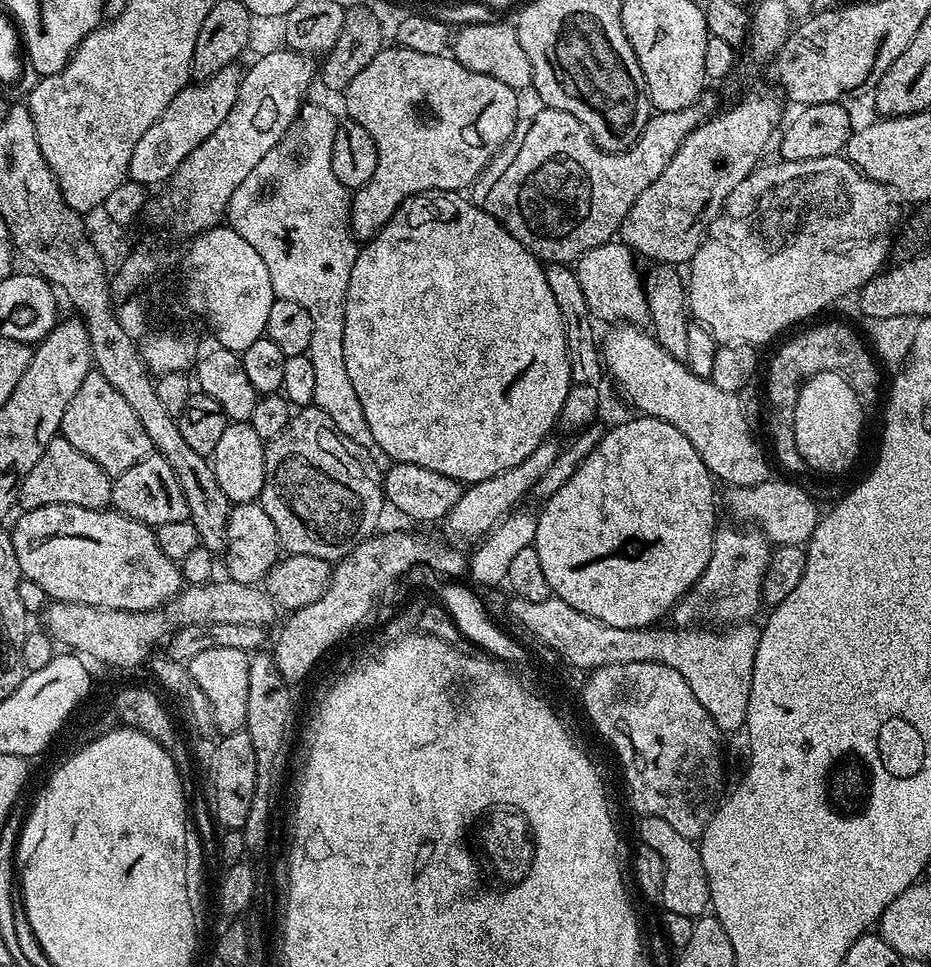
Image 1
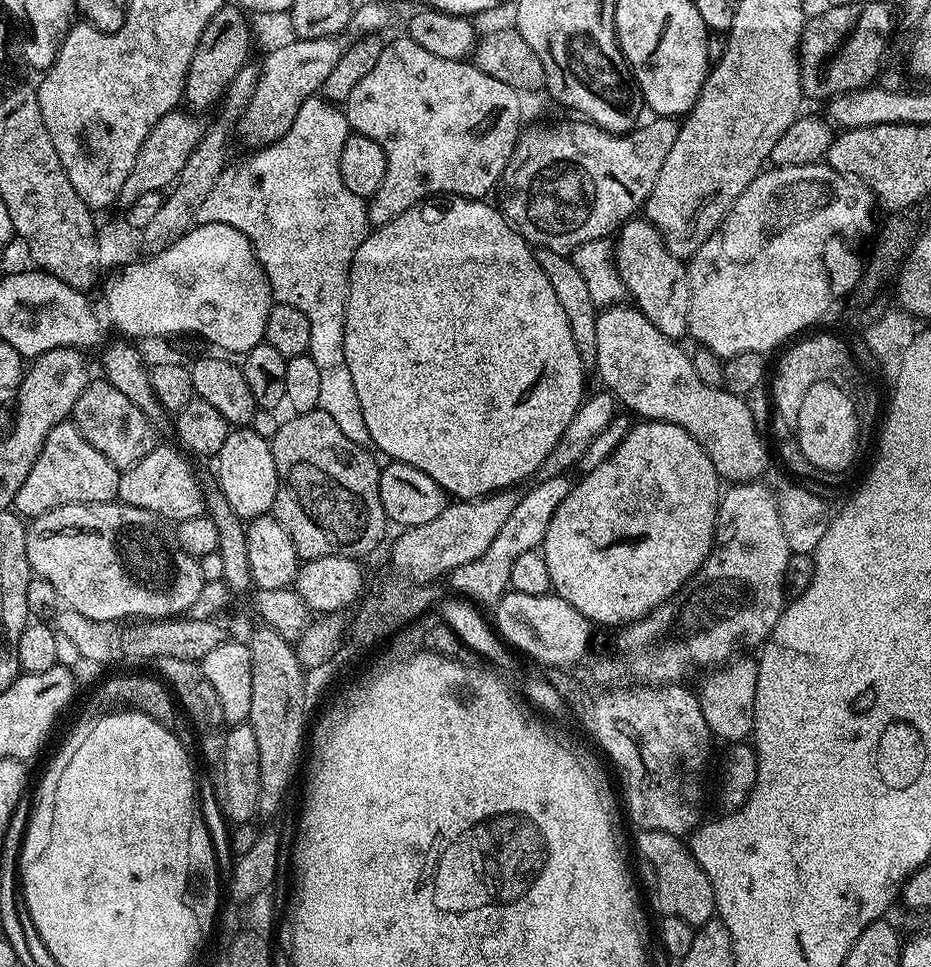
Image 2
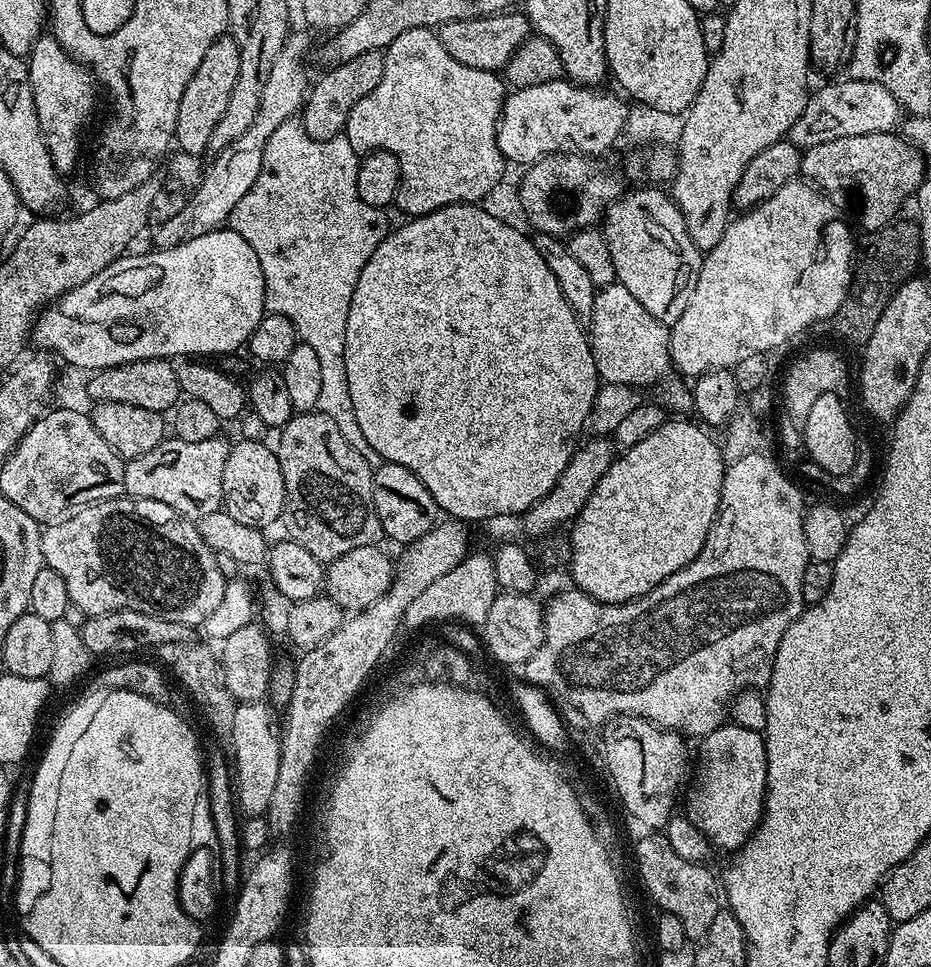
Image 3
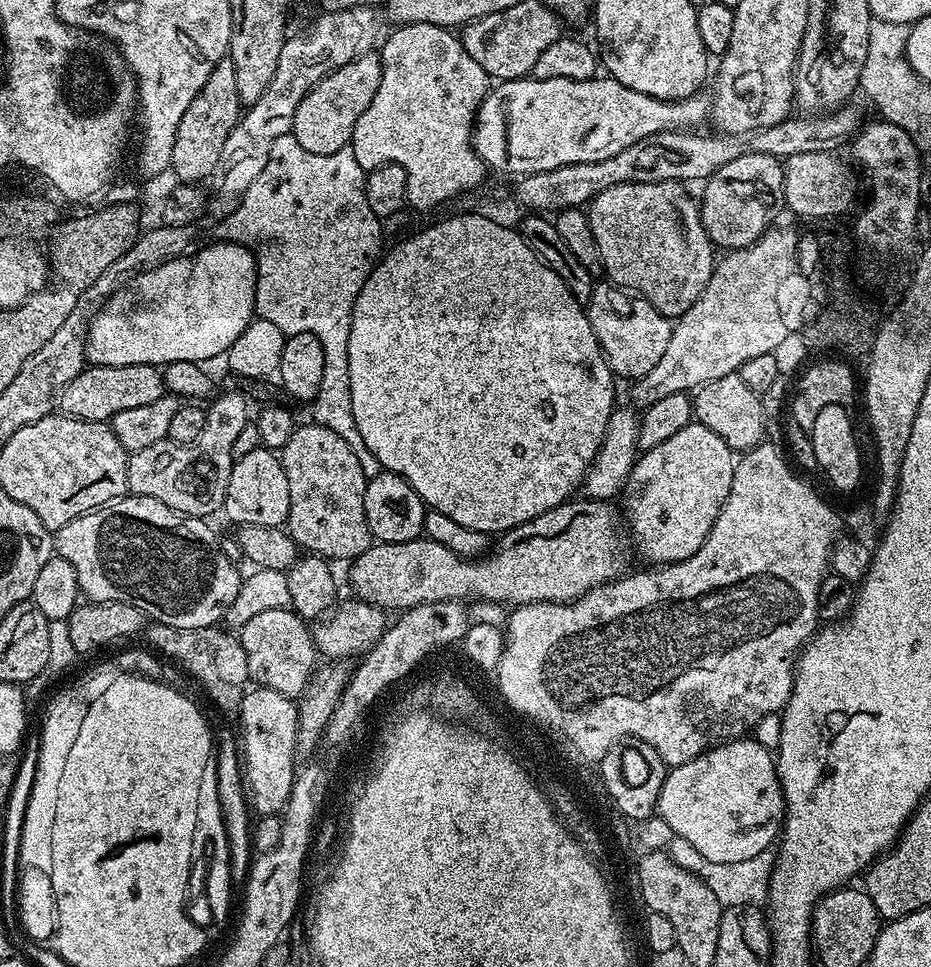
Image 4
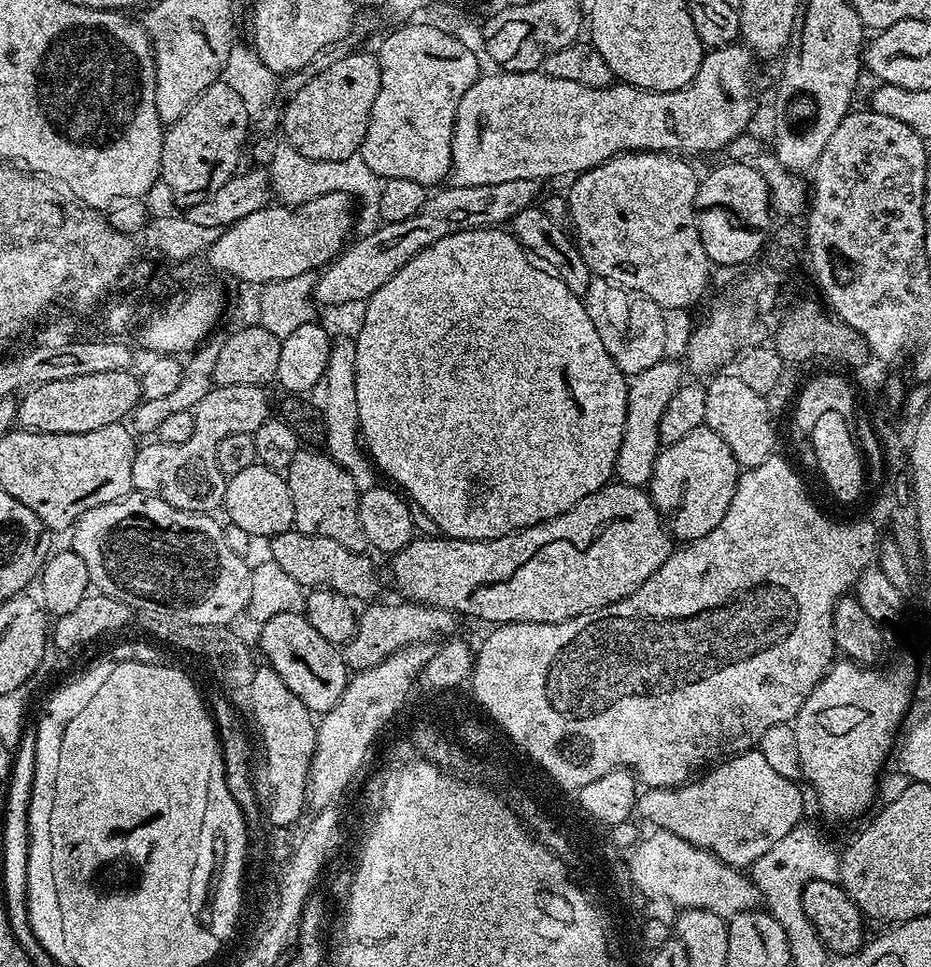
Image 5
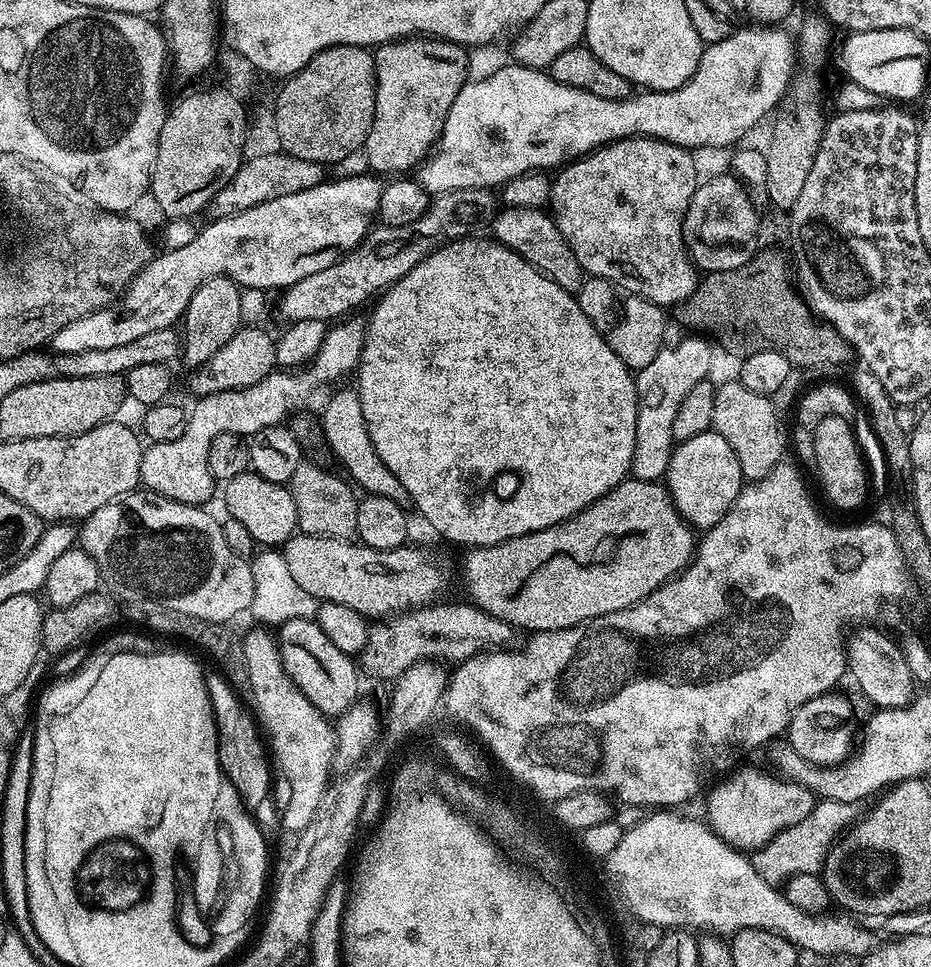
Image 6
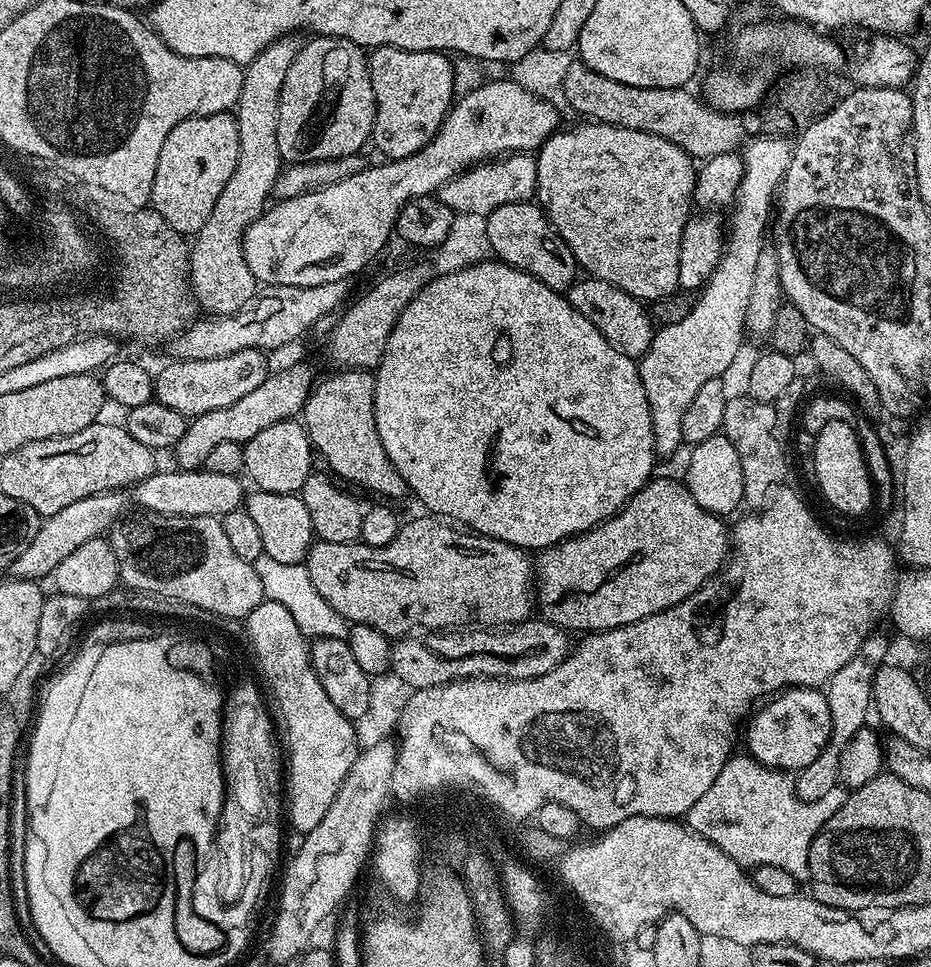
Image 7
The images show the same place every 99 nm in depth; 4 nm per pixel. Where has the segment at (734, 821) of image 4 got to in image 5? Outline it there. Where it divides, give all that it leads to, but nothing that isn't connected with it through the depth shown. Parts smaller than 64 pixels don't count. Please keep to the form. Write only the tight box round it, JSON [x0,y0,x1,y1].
[636,749,804,870]

